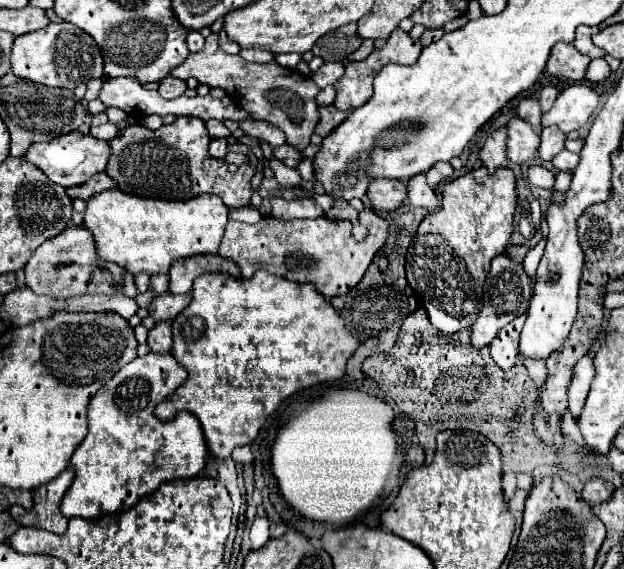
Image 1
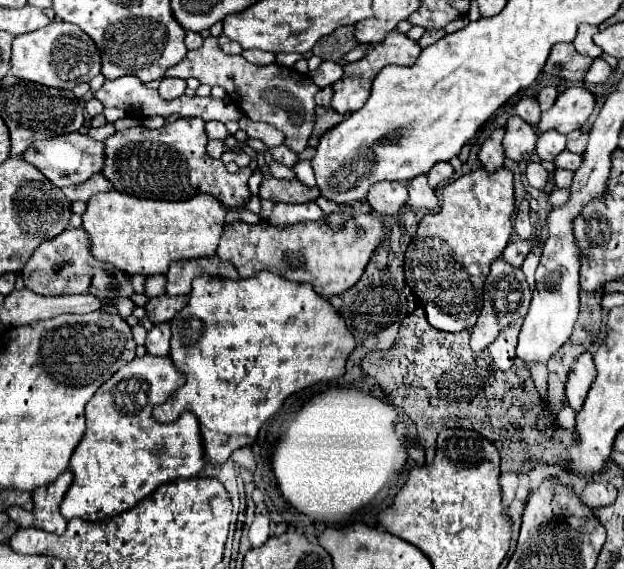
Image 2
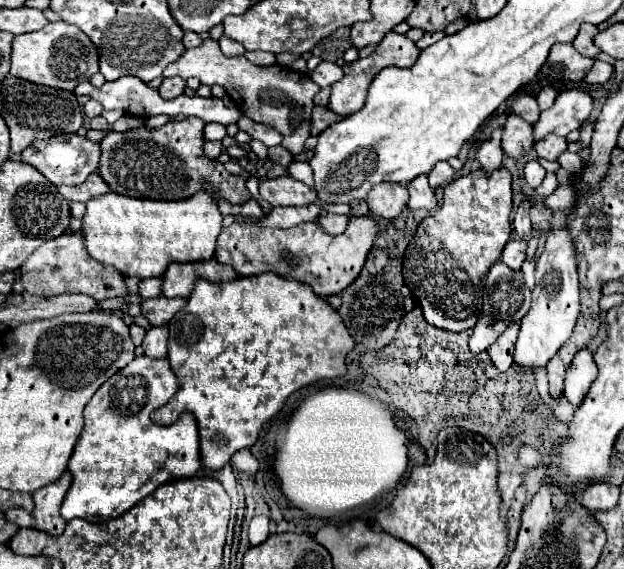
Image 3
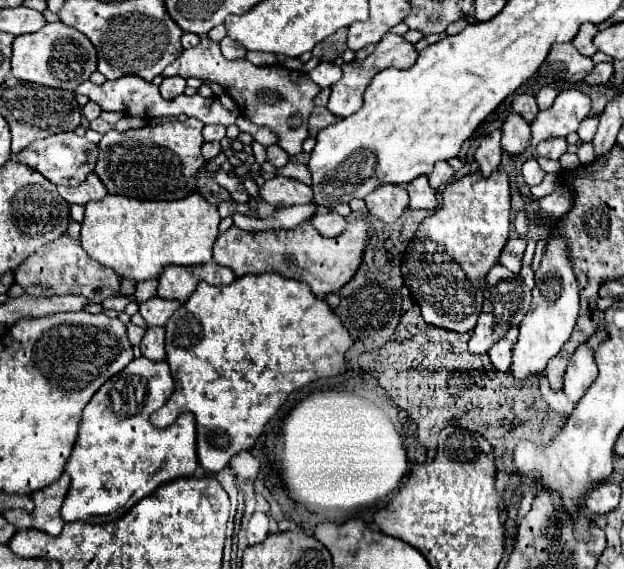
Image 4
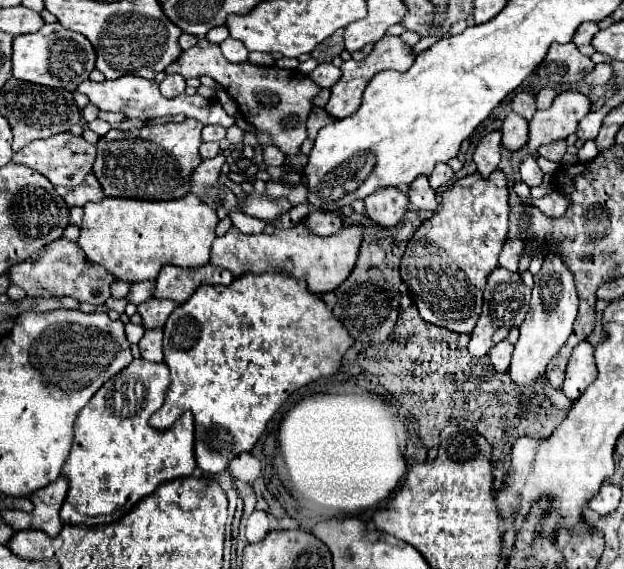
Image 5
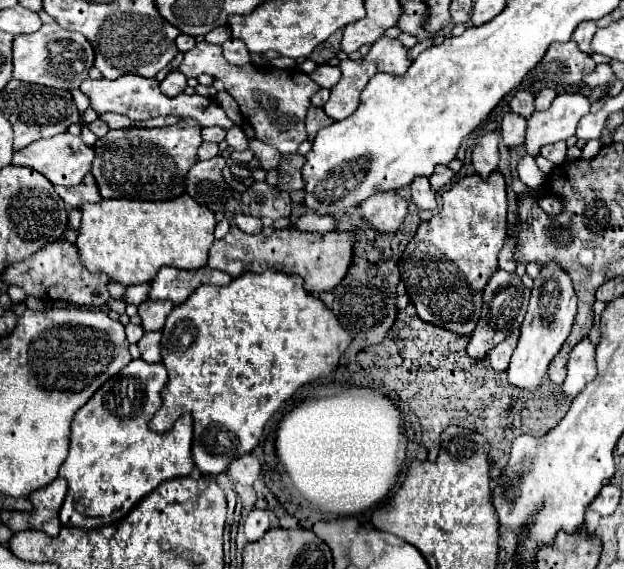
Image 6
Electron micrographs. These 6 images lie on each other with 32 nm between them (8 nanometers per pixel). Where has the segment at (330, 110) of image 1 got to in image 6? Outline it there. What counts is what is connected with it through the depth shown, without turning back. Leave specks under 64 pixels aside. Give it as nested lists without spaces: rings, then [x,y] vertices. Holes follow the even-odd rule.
[[[312,106],[312,108],[308,110],[308,118],[306,118],[308,140],[312,142],[312,140],[314,140],[314,136],[316,136],[316,132],[318,132],[320,128],[324,128],[324,126],[332,124],[332,122],[334,122],[334,120],[332,120],[332,118],[328,118],[328,116],[326,116],[326,112],[324,112],[322,108],[316,108],[316,106]]]

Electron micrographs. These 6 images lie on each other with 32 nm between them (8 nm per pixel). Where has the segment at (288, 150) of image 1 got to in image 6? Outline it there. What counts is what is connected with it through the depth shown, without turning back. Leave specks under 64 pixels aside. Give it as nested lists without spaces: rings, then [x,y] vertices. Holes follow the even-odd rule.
[[[252,138],[252,140],[248,140],[248,146],[252,148],[252,152],[254,152],[254,156],[260,160],[260,166],[268,172],[268,170],[272,170],[272,168],[276,168],[278,164],[280,164],[280,158],[282,158],[282,154],[274,148],[274,146],[270,146],[270,144],[264,144],[264,142],[260,142],[260,140],[256,140],[256,138]]]

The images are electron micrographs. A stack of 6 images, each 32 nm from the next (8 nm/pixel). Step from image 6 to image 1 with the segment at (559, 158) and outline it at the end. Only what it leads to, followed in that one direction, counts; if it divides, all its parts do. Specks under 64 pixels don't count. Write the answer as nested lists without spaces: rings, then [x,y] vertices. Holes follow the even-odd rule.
[[[554,126],[542,128],[540,138],[542,138],[542,142],[538,148],[538,156],[542,160],[552,160],[560,150],[564,150],[566,136],[564,136],[564,132],[560,132],[560,128],[554,128]]]

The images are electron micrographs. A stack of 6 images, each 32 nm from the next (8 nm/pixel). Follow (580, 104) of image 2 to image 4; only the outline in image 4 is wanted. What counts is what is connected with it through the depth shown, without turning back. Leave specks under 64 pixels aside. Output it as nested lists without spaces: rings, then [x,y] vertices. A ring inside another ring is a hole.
[[[580,90],[560,92],[552,108],[538,112],[532,126],[532,148],[550,136],[568,136],[578,130],[580,122],[590,114],[592,102]]]

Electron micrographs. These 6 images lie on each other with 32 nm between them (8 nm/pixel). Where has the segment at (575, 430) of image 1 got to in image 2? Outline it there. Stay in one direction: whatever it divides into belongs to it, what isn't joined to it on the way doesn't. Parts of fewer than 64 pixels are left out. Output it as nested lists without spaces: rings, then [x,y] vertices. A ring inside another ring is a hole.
[[[568,404],[558,412],[558,424],[564,430],[568,430],[572,434],[572,438],[576,438],[576,434],[574,434],[574,412],[572,412],[572,408]]]

